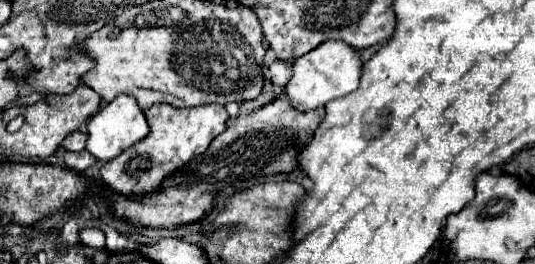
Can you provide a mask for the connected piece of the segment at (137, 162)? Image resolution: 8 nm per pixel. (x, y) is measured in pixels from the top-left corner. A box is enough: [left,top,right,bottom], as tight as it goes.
[99,103,229,195]

